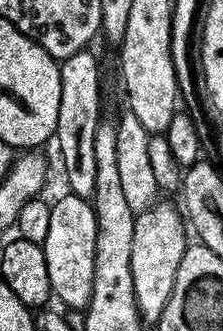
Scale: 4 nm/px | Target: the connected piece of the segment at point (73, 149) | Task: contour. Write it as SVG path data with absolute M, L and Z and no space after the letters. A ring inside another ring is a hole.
M92 48L84 49L60 62L59 119L55 134L55 142L61 148L61 161L65 164L68 192L86 199L92 198L95 191L95 131L103 120L101 65L93 52Z

